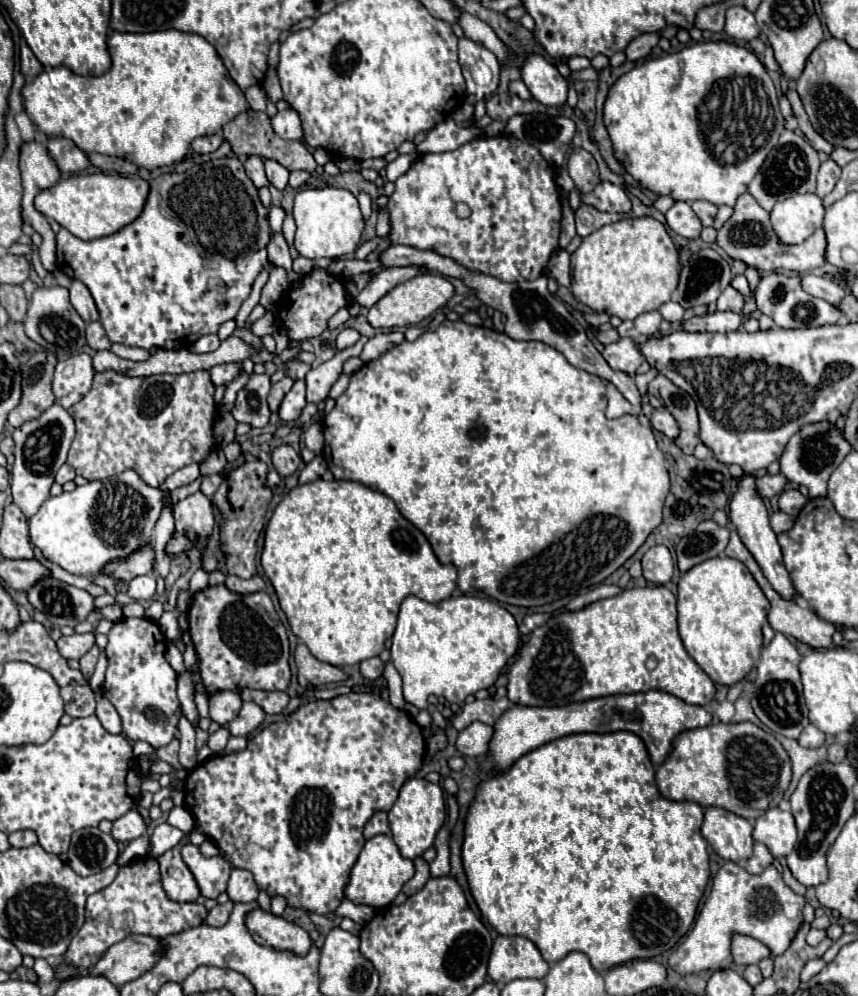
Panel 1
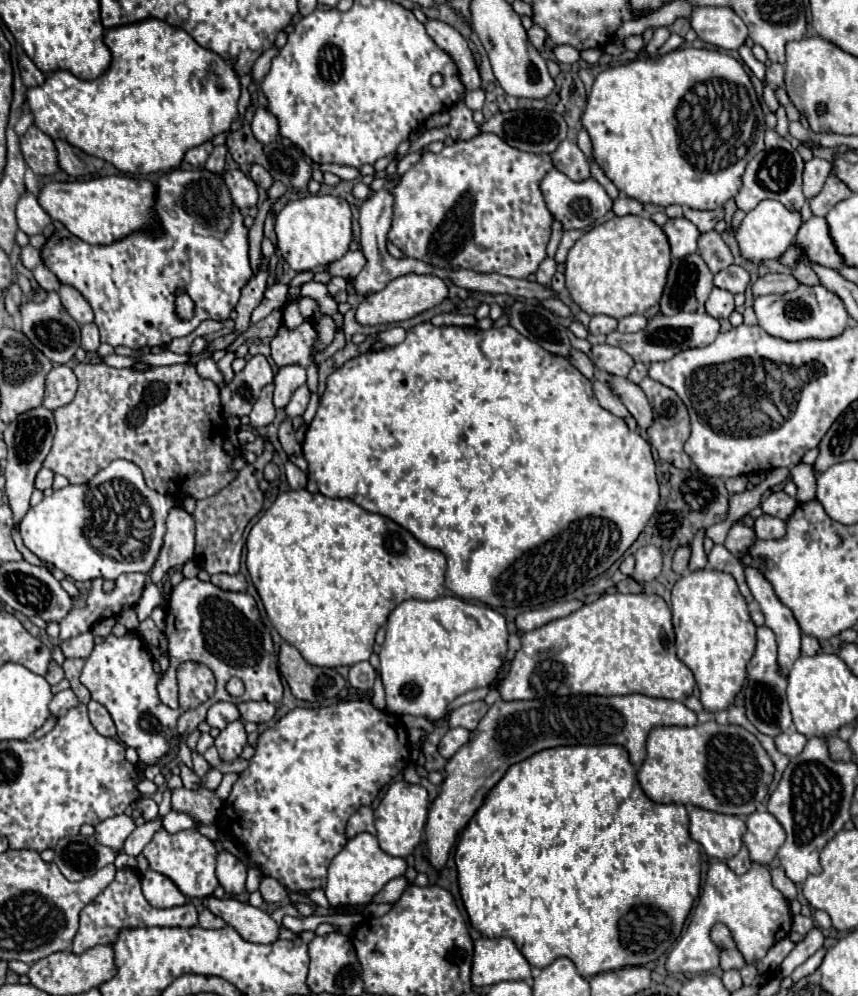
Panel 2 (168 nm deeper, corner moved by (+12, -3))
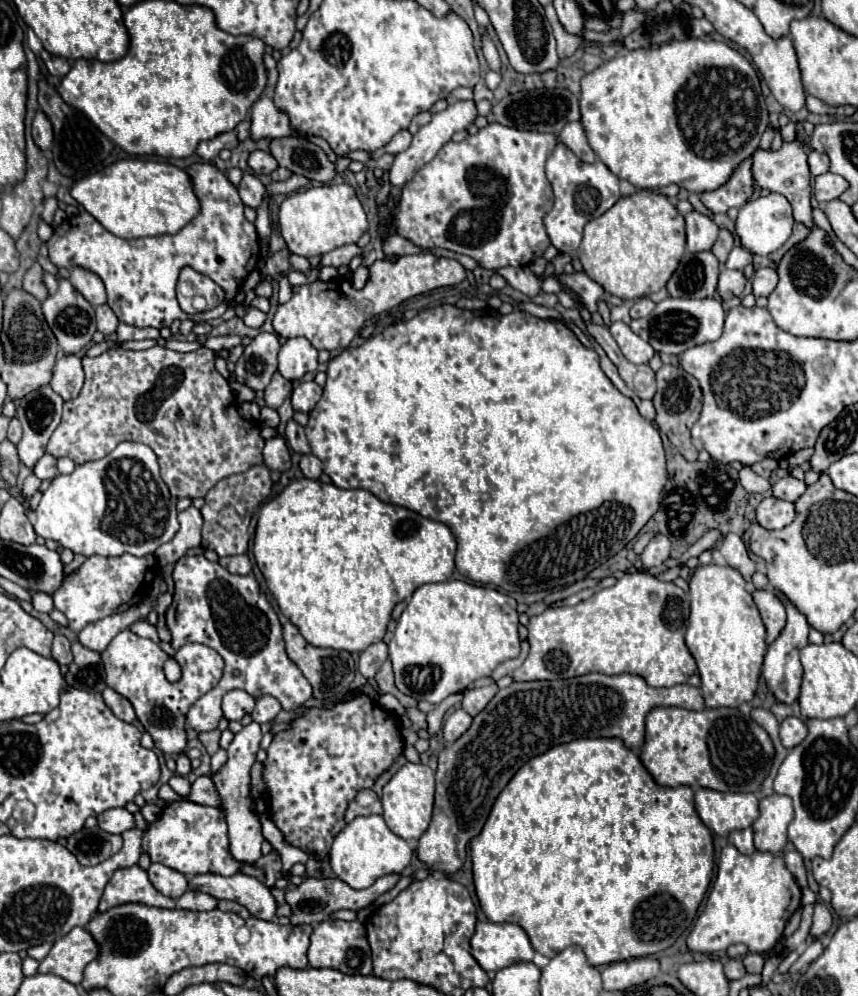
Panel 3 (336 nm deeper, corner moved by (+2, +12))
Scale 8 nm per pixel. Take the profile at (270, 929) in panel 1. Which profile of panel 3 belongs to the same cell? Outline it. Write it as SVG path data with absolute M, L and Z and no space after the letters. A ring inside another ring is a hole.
M218 873L194 875L188 879L188 889L208 893L216 899L230 899L244 905L254 917L272 921L276 913L276 901L270 889L254 877L244 873L236 873L232 877L224 877Z

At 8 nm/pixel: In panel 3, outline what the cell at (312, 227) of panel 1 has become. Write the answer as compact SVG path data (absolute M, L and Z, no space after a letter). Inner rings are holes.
M346 183L312 187L288 195L280 205L278 223L288 249L306 259L320 257L348 243L356 243L360 235L368 229L368 219L362 209L362 203L358 201L356 191Z

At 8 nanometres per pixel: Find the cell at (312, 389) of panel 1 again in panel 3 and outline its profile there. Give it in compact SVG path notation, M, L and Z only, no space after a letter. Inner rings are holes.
M300 381L294 391L292 391L292 407L294 411L302 411L302 413L310 413L316 403L322 397L322 387L318 387L314 381Z

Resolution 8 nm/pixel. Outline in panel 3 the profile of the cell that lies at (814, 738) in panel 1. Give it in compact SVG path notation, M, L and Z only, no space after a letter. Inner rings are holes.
M786 717L780 723L780 741L782 741L782 745L786 749L792 749L798 743L802 743L806 735L808 735L806 723L802 719L798 719L798 717Z

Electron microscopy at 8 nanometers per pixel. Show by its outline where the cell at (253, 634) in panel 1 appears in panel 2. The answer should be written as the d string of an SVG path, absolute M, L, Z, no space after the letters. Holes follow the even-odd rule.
M198 578L182 580L170 594L168 610L166 610L166 632L168 632L168 656L170 668L162 674L158 682L158 696L160 700L170 706L178 708L178 678L176 670L182 662L200 662L214 672L216 678L216 694L200 704L198 708L186 710L178 718L178 736L186 738L196 726L206 718L206 710L220 702L228 700L232 704L240 704L242 700L270 700L278 704L282 698L282 680L278 674L278 660L274 652L274 642L270 632L260 620L260 612L256 608L256 600L248 592L226 592L214 586L212 582L202 582ZM238 676L246 692L238 698L226 692L226 682Z

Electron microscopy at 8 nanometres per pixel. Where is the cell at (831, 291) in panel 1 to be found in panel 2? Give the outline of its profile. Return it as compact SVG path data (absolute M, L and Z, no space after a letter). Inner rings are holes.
M764 274L752 284L754 298L762 294L786 294L800 286L800 282L792 274Z

